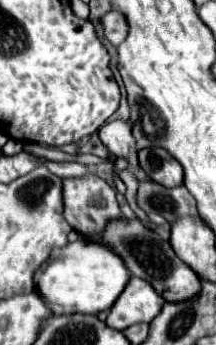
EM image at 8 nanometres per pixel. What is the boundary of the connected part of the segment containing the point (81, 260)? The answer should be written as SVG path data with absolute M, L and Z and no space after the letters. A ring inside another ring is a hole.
M78 239L74 243L64 245L62 249L54 249L46 263L34 273L36 293L42 297L42 301L46 301L46 307L50 307L54 315L96 315L100 311L108 311L126 287L128 279L130 273L116 253L112 253L104 245L86 239Z

